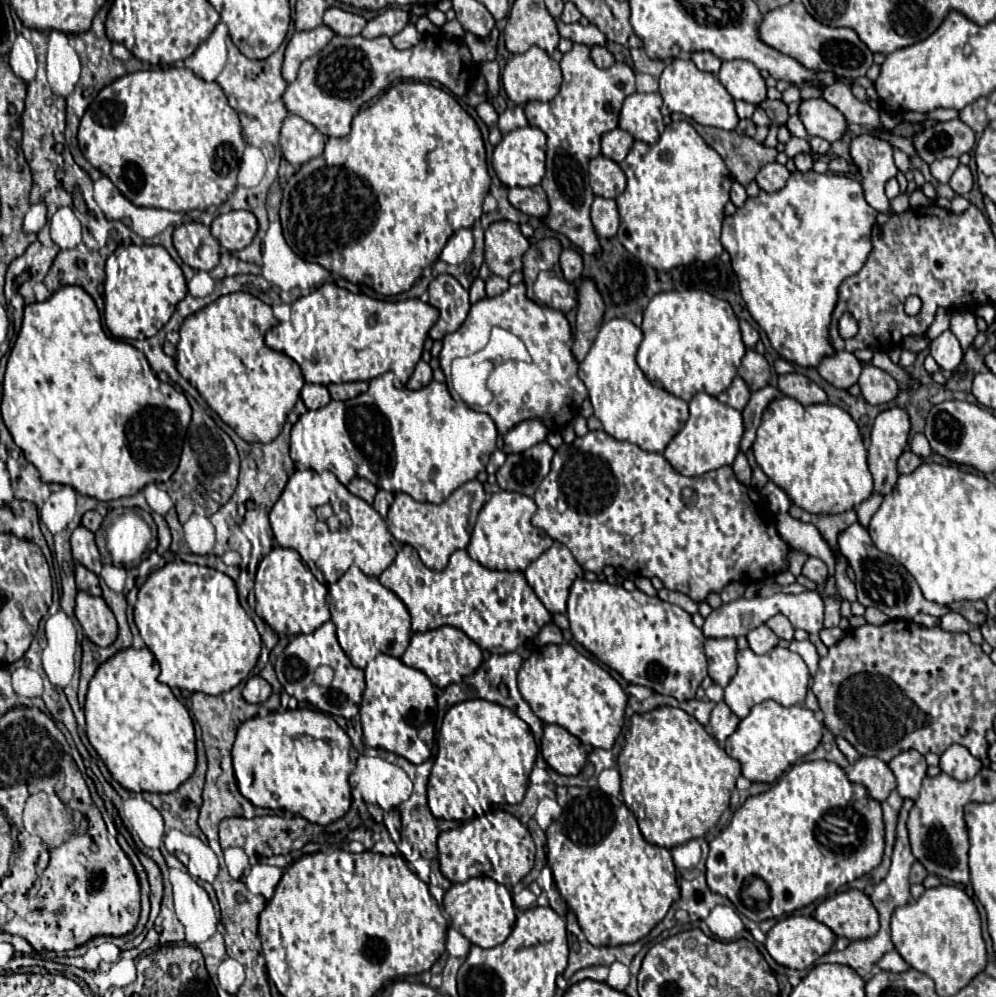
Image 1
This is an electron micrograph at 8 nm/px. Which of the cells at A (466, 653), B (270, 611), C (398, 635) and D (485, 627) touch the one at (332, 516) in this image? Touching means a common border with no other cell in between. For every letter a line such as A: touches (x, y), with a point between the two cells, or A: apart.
A: apart
B: touches (305, 563)
C: touches (359, 569)
D: touches (390, 564)

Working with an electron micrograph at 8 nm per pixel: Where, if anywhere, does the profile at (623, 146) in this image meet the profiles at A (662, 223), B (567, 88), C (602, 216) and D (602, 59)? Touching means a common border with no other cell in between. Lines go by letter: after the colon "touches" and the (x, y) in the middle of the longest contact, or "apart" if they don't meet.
A: touches (627, 152)
B: touches (602, 135)
C: apart
D: apart

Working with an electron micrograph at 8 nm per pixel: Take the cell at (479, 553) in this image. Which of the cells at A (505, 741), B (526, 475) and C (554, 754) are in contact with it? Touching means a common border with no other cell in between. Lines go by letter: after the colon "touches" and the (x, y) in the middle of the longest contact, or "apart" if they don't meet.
A: apart
B: touches (517, 492)
C: apart

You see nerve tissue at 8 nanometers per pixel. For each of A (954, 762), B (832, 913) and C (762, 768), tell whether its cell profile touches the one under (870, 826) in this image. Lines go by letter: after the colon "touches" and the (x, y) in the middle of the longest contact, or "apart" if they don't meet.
A: apart
B: touches (834, 893)
C: touches (787, 770)

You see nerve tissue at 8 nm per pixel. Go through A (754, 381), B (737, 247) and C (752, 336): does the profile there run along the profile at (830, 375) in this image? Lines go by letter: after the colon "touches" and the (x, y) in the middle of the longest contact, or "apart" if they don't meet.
A: apart
B: touches (824, 358)
C: apart

